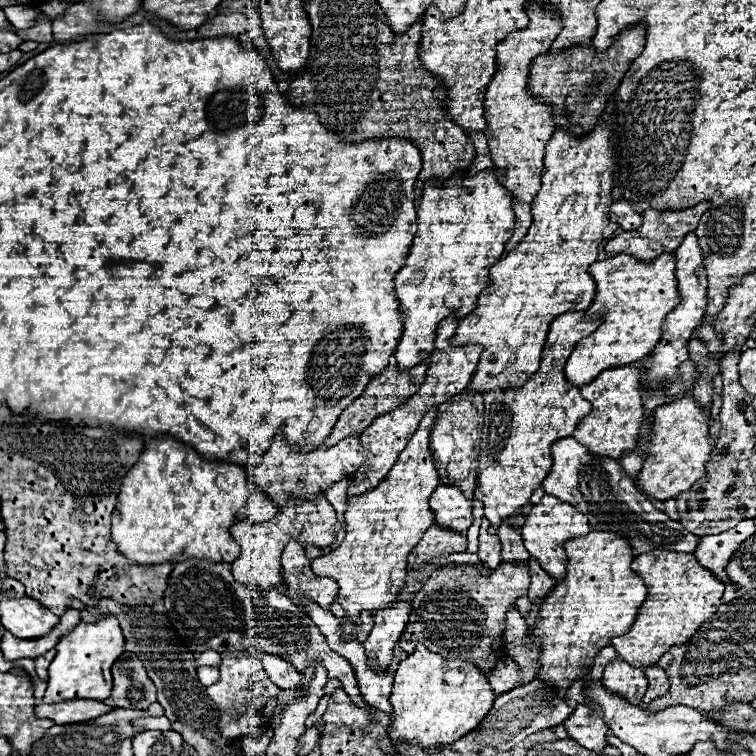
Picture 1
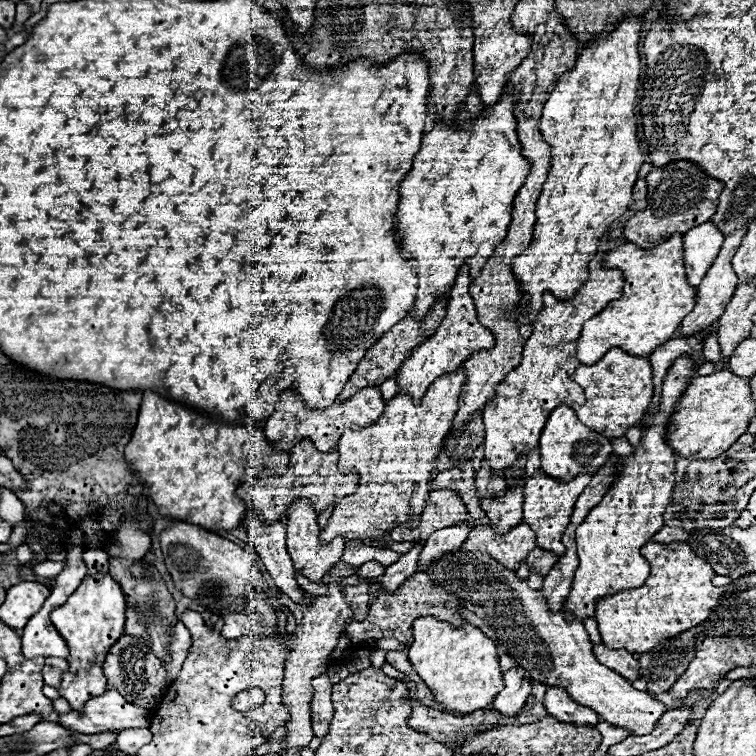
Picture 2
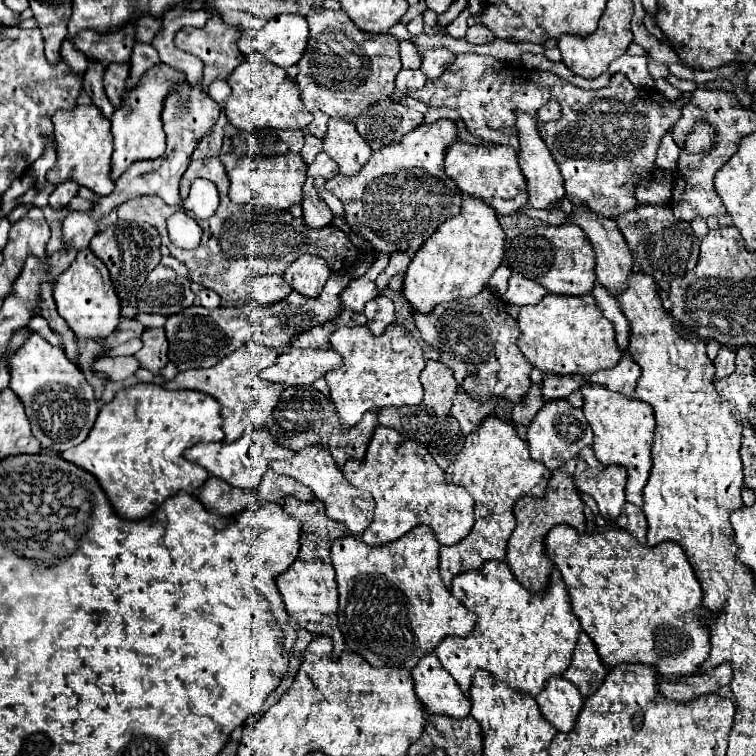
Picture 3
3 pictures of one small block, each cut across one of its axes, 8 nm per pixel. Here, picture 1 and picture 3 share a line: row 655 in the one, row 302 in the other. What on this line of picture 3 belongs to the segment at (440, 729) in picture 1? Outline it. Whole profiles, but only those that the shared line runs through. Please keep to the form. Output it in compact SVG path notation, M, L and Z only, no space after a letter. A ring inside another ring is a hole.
M464 194L462 208L454 218L448 218L416 252L406 276L404 276L404 298L418 312L430 312L440 302L452 298L470 298L480 292L494 270L504 258L504 230L498 224L498 216L482 198Z

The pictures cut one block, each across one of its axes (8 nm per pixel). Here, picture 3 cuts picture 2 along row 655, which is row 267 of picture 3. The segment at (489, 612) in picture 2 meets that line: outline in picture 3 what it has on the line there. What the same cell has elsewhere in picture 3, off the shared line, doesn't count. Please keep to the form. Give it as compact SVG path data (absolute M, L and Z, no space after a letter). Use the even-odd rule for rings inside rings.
M576 224L540 226L532 234L522 234L508 242L506 248L508 268L544 286L552 294L588 294L594 288L594 250Z

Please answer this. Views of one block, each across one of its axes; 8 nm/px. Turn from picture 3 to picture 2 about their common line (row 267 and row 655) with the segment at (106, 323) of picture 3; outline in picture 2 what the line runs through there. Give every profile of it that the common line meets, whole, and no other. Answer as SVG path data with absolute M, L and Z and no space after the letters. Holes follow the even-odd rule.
M92 574L82 580L68 600L50 612L50 620L70 646L68 672L62 676L58 688L60 696L68 700L72 710L84 708L92 696L100 696L106 690L106 676L102 674L102 662L108 648L122 636L126 620L126 598L120 584L110 574Z

